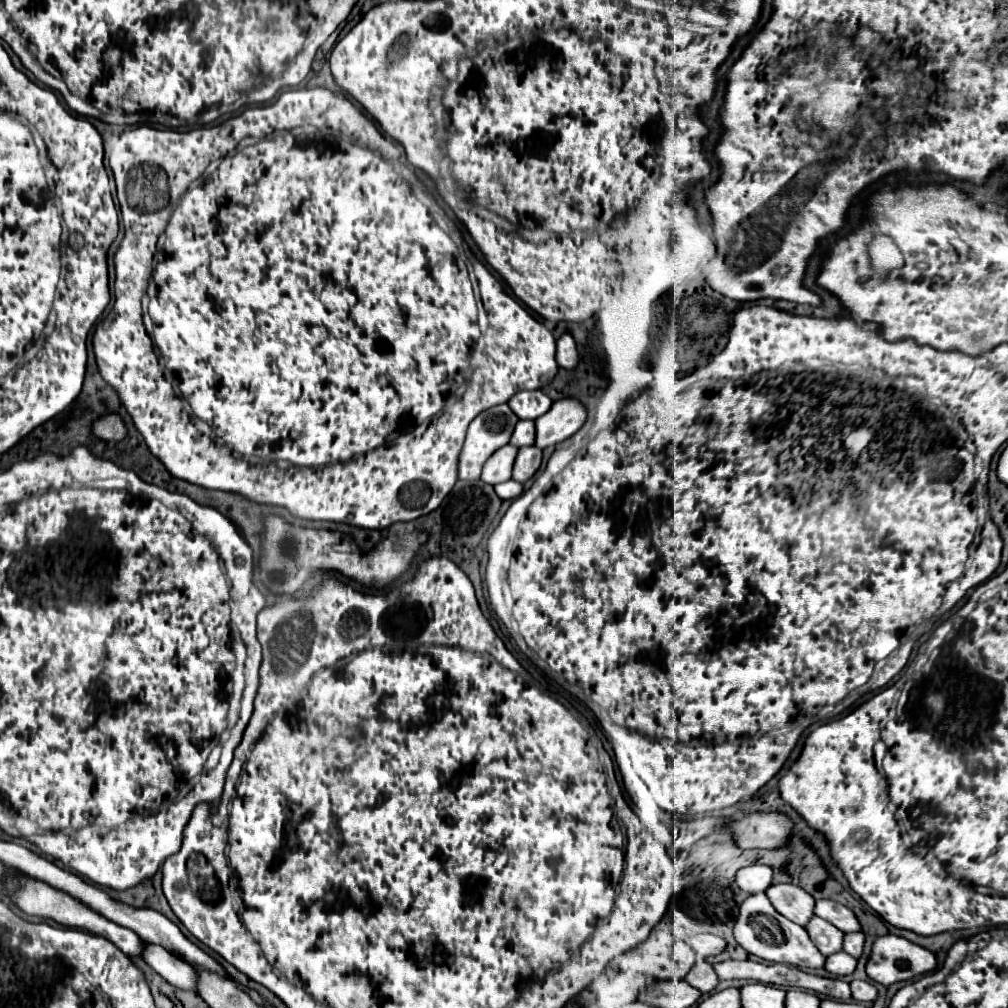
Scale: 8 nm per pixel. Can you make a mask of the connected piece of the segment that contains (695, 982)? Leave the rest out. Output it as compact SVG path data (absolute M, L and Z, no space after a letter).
M698 961L690 969L688 977L684 977L684 981L690 983L692 987L700 989L702 993L712 993L718 987L718 983L720 983L718 975L714 973L714 967L710 963L706 963L706 961Z

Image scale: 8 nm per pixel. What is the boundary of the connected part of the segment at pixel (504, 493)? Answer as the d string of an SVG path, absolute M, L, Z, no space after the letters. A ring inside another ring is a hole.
M512 479L506 481L506 483L496 485L494 489L496 489L496 493L498 493L500 499L516 499L518 495L522 495L522 483L512 481Z

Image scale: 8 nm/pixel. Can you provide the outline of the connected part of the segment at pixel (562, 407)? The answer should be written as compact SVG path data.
M560 399L544 417L536 419L536 447L544 449L574 435L586 421L586 407L578 399Z

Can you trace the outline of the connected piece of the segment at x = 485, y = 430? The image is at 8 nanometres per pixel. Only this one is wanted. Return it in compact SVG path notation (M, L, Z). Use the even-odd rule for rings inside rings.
M496 405L480 413L468 427L460 455L460 479L480 479L484 463L510 441L516 423L518 417L508 405Z

